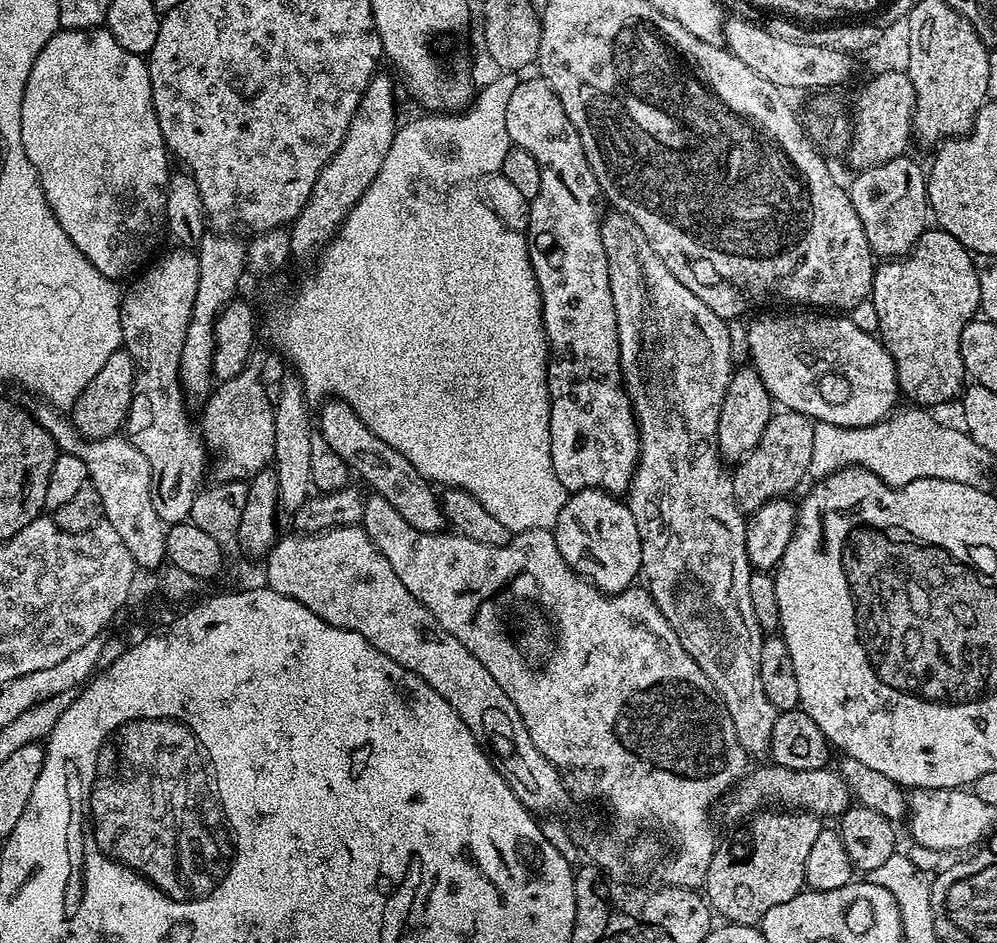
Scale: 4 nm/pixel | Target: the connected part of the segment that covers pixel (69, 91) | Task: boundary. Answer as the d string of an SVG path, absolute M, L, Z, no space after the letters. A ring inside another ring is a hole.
M103 27L65 28L55 32L50 38L50 42L46 42L46 46L42 46L42 50L30 70L30 78L26 82L26 90L22 98L22 146L26 150L26 158L30 158L30 162L34 166L36 177L40 179L40 185L46 194L46 202L50 206L50 210L54 210L54 218L58 218L62 230L66 230L70 242L74 242L74 246L82 250L82 254L86 254L90 263L104 276L121 278L120 276L126 275L127 272L135 273L149 259L149 257L147 258L148 252L154 251L159 246L160 239L163 236L165 238L166 190L170 175L170 168L168 168L170 153L156 117L156 109L152 106L152 87L148 77L148 65L130 50L118 46L116 39Z

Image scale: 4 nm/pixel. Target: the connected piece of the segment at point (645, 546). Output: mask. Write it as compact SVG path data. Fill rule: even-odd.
M612 210L612 213L605 215L600 222L600 233L602 234L602 246L608 263L610 274L610 294L614 298L614 310L618 322L618 346L620 347L620 373L624 375L624 388L628 397L632 399L632 411L640 425L640 463L636 465L636 473L632 476L632 486L626 493L628 509L634 514L634 522L638 526L638 534L642 542L642 576L646 581L646 587L656 599L656 605L662 610L668 625L678 634L678 642L682 642L682 650L702 666L702 674L710 678L710 682L716 688L724 709L732 723L732 733L736 740L750 754L756 752L767 753L770 749L770 734L774 730L774 722L777 718L777 711L770 706L770 698L766 698L762 691L762 678L758 676L758 662L762 658L762 646L764 645L765 633L761 632L758 626L758 618L754 618L754 606L750 602L750 578L753 574L752 564L748 561L746 554L746 526L748 521L745 513L740 511L734 498L734 486L729 469L720 468L722 457L716 446L716 431L718 430L718 418L722 410L724 395L728 389L728 383L734 371L734 355L730 346L730 334L725 320L718 318L706 302L702 302L695 294L690 294L670 270L654 254L650 242L638 230L635 222L624 215L623 211Z

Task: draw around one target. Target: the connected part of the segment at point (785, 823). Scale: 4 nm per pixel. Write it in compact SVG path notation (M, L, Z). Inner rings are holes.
M762 810L754 817L750 846L746 852L736 850L730 840L721 839L710 858L710 870L704 879L703 891L715 915L729 924L759 925L766 910L790 902L805 891L806 858L818 839L821 817L799 810Z

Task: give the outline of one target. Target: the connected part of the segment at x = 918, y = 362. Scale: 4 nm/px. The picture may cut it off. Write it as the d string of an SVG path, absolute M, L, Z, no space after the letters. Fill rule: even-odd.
M938 226L929 227L918 238L918 242L913 246L910 255L907 258L892 258L875 269L872 273L872 291L870 298L874 302L874 310L878 310L878 326L880 327L878 339L884 348L890 354L890 358L896 367L896 381L900 384L900 391L906 397L909 396L911 403L916 406L932 406L928 404L944 404L947 400L955 401L961 395L962 389L966 384L966 373L964 363L962 362L962 350L960 343L962 342L962 330L966 330L966 326L980 312L980 272L976 268L977 261L974 259L973 253L968 251L966 246L962 246L962 242L958 242L958 238L954 238L954 234L944 232Z

